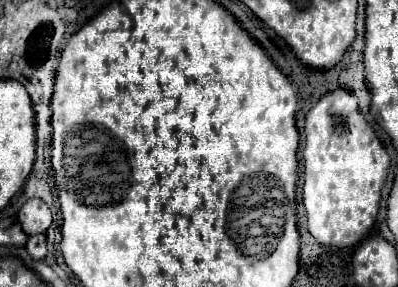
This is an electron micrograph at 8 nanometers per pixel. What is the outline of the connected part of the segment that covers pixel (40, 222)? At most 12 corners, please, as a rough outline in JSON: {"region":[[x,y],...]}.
{"region":[[29,198],[19,210],[25,234],[45,230],[51,210],[41,198]]}

